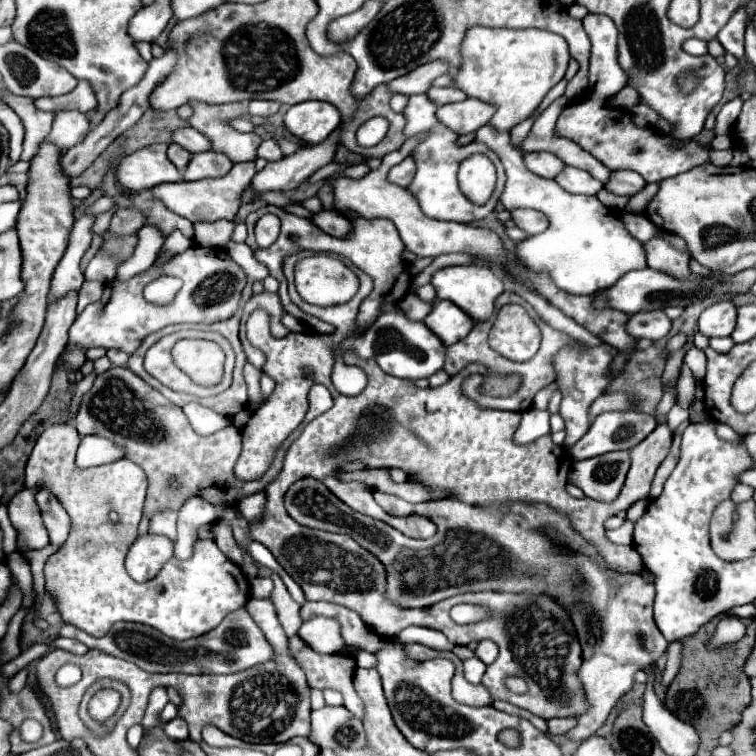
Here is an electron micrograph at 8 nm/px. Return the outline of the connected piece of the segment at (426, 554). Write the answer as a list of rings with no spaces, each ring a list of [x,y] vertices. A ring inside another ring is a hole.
[[[312,477],[290,485],[284,495],[284,507],[296,523],[352,535],[364,549],[376,555],[388,571],[388,597],[400,607],[428,607],[470,591],[554,597],[572,619],[582,647],[578,679],[588,709],[576,717],[576,727],[564,735],[570,741],[594,735],[616,701],[632,689],[634,673],[654,663],[668,647],[652,619],[654,585],[642,575],[612,573],[594,553],[594,545],[584,541],[558,511],[544,504],[504,502],[480,509],[452,499],[412,504],[392,495],[392,507],[382,507],[384,511],[396,515],[422,513],[437,525],[436,535],[424,541],[408,539],[376,519],[364,519],[362,513],[350,511],[348,505]],[[546,536],[560,537],[571,549],[554,549]],[[576,581],[588,587],[582,589]]]

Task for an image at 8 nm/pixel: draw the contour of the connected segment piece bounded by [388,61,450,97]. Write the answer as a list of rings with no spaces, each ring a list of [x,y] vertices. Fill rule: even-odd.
[[[432,61],[432,63],[416,67],[414,71],[390,81],[388,89],[392,93],[402,93],[406,97],[418,95],[418,93],[426,93],[430,89],[432,79],[436,79],[436,77],[448,73],[448,71],[450,71],[450,65],[446,61]]]

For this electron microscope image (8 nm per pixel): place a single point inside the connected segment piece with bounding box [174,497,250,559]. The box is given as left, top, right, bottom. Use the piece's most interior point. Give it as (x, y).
(195, 512)

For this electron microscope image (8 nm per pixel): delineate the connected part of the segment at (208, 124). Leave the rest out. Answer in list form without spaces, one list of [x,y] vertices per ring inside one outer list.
[[[192,101],[190,107],[194,109],[194,115],[188,119],[188,123],[210,139],[214,151],[228,155],[232,163],[256,159],[256,149],[262,143],[260,135],[240,133],[230,125],[230,121],[244,115],[242,103],[206,105]]]

